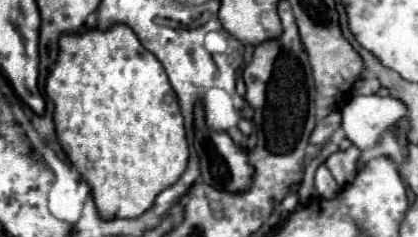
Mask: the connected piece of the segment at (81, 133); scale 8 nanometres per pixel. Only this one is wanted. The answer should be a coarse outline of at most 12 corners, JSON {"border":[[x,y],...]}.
{"border":[[122,23],[60,35],[58,141],[104,219],[186,169],[160,61]]}

